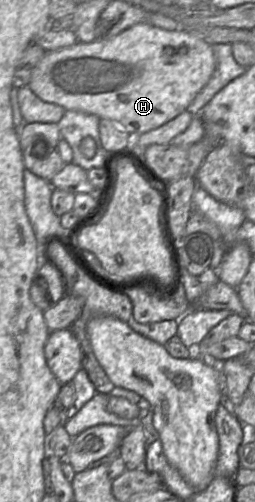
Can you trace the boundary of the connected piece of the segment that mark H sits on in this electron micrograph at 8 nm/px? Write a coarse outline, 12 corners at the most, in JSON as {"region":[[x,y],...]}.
{"region":[[136,24],[46,51],[30,89],[139,136],[186,111],[212,45]]}

